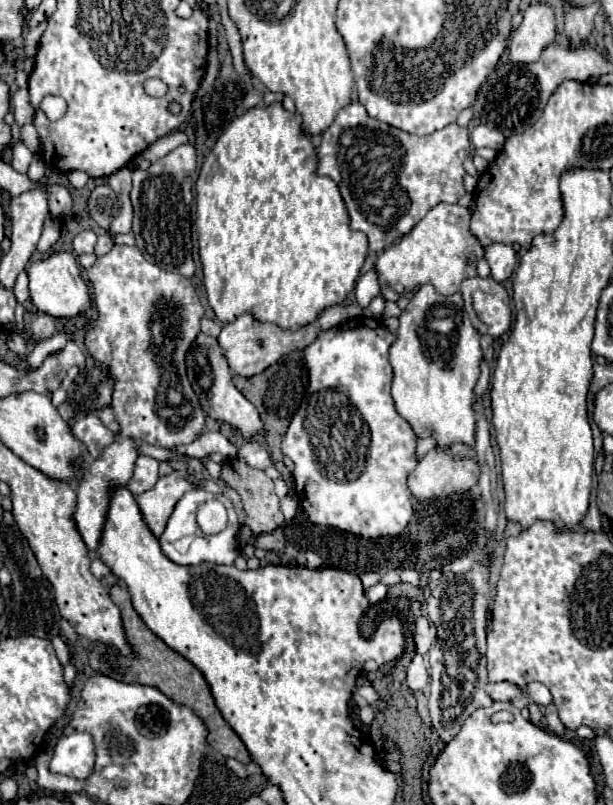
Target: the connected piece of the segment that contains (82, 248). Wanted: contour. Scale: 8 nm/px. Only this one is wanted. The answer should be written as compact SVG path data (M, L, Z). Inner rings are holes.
M89 229L89 231L81 231L75 239L73 239L73 249L83 255L83 253L93 253L95 251L95 243L97 243L97 235Z

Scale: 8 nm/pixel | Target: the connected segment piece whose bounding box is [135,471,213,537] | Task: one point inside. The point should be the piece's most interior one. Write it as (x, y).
(157, 504)

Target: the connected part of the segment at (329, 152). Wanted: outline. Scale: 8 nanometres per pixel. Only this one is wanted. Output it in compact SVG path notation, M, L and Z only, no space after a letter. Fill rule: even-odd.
M353 101L351 105L343 107L337 113L335 121L327 127L317 153L317 173L329 175L337 181L351 215L351 229L367 233L369 249L373 253L381 253L385 247L393 245L395 239L407 235L435 205L459 203L459 199L467 193L463 187L463 177L467 175L463 169L463 161L471 155L469 131L467 127L459 127L455 123L431 135L419 137L371 119L367 115L367 109L363 109L359 101Z

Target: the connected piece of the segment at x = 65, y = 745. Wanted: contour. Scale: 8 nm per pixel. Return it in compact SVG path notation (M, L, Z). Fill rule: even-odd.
M75 731L59 739L49 769L73 779L87 779L95 765L95 745L91 733Z

